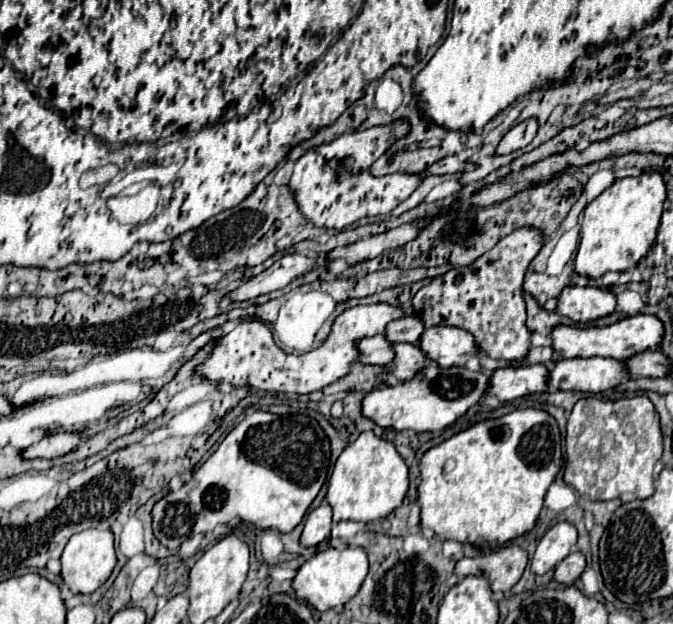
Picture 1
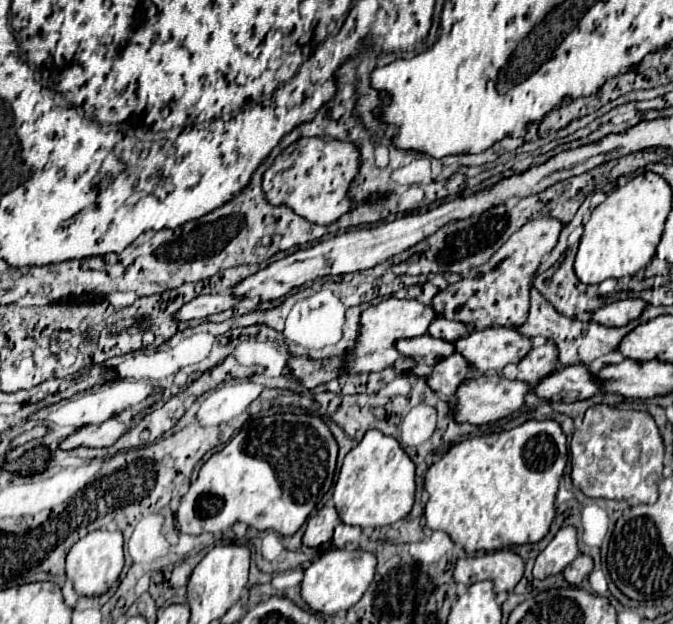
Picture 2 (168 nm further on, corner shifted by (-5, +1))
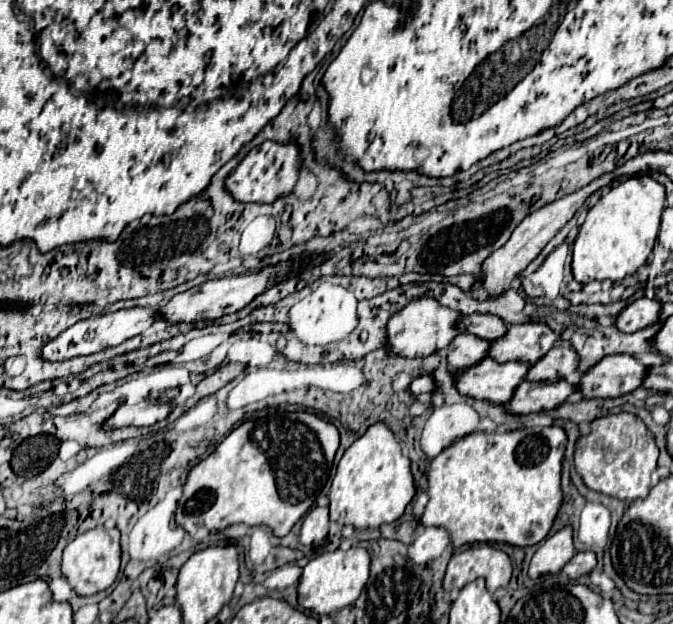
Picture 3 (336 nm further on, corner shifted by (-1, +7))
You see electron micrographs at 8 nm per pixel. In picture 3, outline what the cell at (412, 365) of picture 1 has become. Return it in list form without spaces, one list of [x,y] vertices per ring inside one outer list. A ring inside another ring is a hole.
[[[486,358],[482,360],[482,364],[474,364],[474,368],[466,368],[466,372],[456,374],[456,390],[468,398],[506,404],[514,388],[526,378],[526,372],[526,364],[498,364],[492,358]]]

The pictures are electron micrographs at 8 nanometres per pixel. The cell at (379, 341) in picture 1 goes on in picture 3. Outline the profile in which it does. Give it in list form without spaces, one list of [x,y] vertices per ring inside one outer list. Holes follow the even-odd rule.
[[[472,334],[454,336],[454,340],[444,350],[450,370],[466,370],[468,366],[480,362],[484,356],[488,356],[488,346],[488,340],[482,340]]]

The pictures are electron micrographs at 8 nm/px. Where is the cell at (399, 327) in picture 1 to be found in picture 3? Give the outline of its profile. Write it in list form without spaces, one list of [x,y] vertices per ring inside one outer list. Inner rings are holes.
[[[470,314],[470,316],[462,318],[462,320],[458,320],[458,328],[462,328],[462,332],[482,336],[484,340],[496,340],[496,338],[500,338],[504,334],[506,324],[498,316]]]

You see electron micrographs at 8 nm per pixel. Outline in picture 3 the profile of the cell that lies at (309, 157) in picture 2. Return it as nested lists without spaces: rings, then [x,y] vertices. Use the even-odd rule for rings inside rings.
[[[264,142],[250,150],[250,154],[228,176],[226,188],[238,202],[274,202],[278,196],[290,196],[302,172],[302,150],[298,142]]]

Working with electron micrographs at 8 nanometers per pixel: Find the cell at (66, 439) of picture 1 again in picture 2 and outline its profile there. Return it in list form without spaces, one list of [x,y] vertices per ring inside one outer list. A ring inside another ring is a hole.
[[[108,420],[104,424],[94,424],[94,426],[84,426],[80,432],[72,434],[66,438],[60,448],[70,450],[78,446],[88,446],[88,448],[102,448],[102,446],[112,446],[120,436],[124,436],[130,430],[128,424],[120,420]]]

